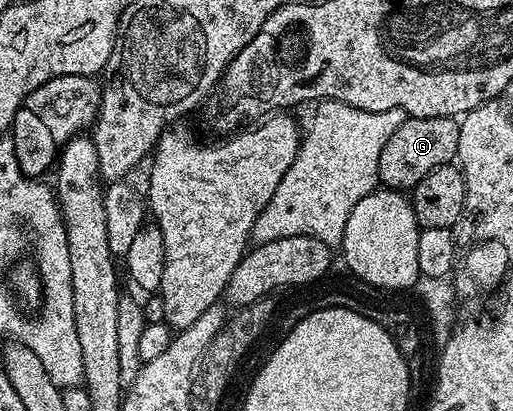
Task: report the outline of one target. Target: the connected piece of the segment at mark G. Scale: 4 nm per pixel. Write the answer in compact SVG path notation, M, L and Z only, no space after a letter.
M426 117L425 119L405 118L402 125L386 141L382 157L378 157L380 183L388 189L412 189L426 173L439 167L447 167L456 159L460 124L455 118Z

